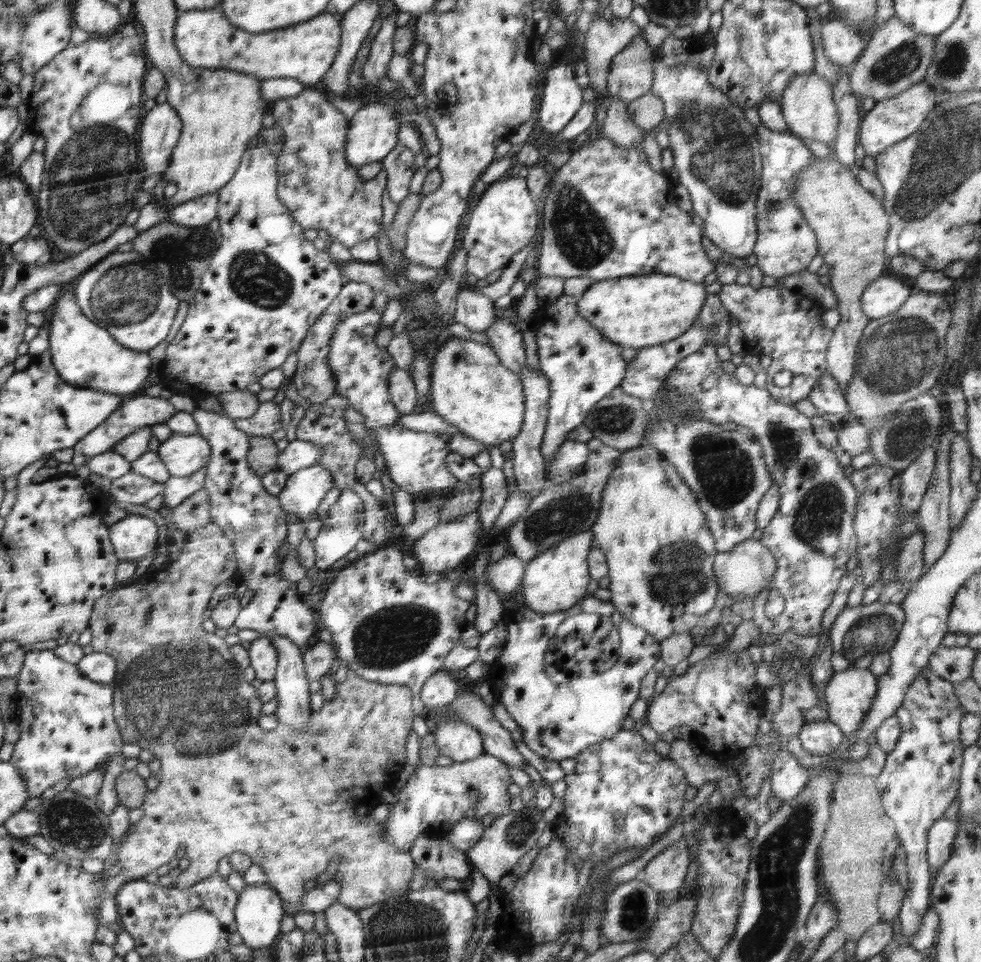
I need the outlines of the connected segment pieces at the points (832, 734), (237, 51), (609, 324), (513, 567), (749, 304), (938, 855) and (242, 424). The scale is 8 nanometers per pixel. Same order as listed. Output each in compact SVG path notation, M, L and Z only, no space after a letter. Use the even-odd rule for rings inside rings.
M829 721L806 722L797 736L802 748L810 754L827 756L843 744L843 732Z
M218 5L179 14L174 32L174 44L183 61L196 70L228 69L254 75L260 80L293 78L311 88L320 83L336 61L343 28L340 28L340 16L324 12L310 21L284 29L250 33L234 26Z
M654 273L639 277L618 277L593 282L588 290L579 296L577 311L581 317L595 326L604 338L626 348L644 348L664 344L684 334L700 314L707 297L704 282L687 281L671 274Z
M512 554L504 555L497 562L489 561L484 572L490 588L498 594L509 594L522 585L526 563Z
M736 282L724 284L718 292L724 308L738 318L738 332L745 341L745 352L752 356L761 357L763 354L772 356L771 365L766 369L768 378L766 386L771 397L782 404L795 405L800 400L808 399L812 389L818 385L818 379L827 371L826 353L833 335L833 329L824 326L824 309L802 295L802 300L796 304L796 291L788 290L782 286L760 287L754 289L752 285L740 285ZM790 370L792 382L785 388L779 388L773 382L776 372Z
M939 818L927 832L927 862L932 874L936 874L952 855L957 832L956 819Z
M272 401L259 403L258 410L250 418L236 418L233 422L251 437L268 437L283 428L279 405Z

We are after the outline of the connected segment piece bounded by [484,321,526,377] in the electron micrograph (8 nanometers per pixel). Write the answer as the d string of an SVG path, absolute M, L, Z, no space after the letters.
M494 321L484 333L489 338L488 346L496 353L500 362L520 377L526 360L524 340L520 330L516 330L512 324Z

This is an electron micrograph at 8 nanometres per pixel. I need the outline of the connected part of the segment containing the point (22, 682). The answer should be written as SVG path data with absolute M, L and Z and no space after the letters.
M52 650L30 652L27 656L27 660L23 663L23 668L20 669L15 679L17 680L17 691L15 692L14 699L20 717L20 723L18 724L18 727L20 727L20 737L17 742L13 744L14 752L9 761L19 770L21 777L27 782L28 792L33 797L40 796L46 788L50 788L52 784L56 784L56 782L62 780L62 778L68 778L68 776L70 776L70 778L75 779L76 777L88 774L88 772L98 769L98 765L107 764L108 761L114 758L115 754L121 753L125 742L123 741L122 732L116 723L114 708L115 689L111 684L94 682L88 678L87 675L84 675L77 665L68 663L66 659L59 658Z

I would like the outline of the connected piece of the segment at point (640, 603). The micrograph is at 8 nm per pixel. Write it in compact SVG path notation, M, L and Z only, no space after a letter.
M643 443L638 447L634 447L620 453L616 457L614 470L608 475L605 487L602 491L602 498L599 508L599 513L595 523L592 525L594 545L600 549L606 557L607 565L609 566L608 576L610 577L609 590L612 593L612 605L619 612L620 616L626 618L628 622L638 626L648 634L651 634L655 642L664 642L666 638L674 636L673 634L689 632L694 628L700 620L700 616L704 616L712 610L718 597L717 580L714 576L713 566L714 559L717 553L715 540L706 524L706 515L699 507L695 494L690 490L690 487L684 482L684 479L677 473L676 467L652 446Z

